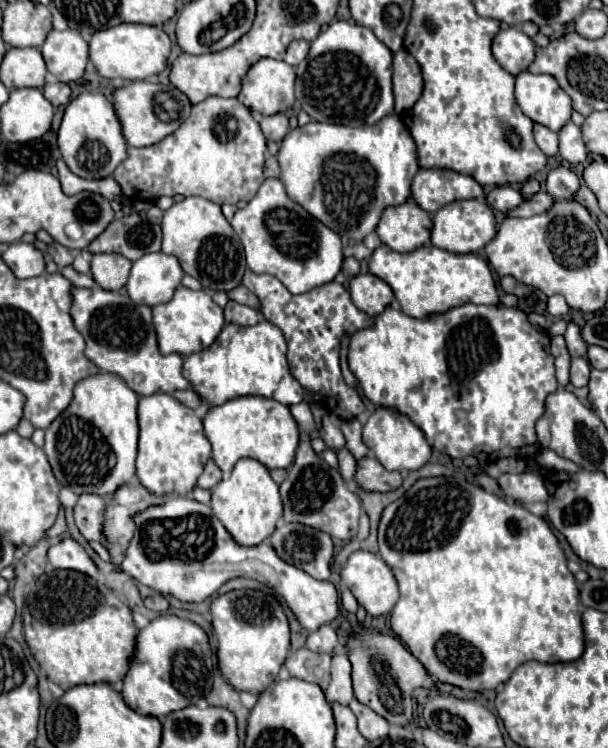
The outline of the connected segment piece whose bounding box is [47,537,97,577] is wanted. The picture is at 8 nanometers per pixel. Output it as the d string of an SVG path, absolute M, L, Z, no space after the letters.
M63 539L57 545L53 545L47 551L47 561L55 567L55 569L73 569L79 573L85 573L89 577L97 575L97 567L95 563L87 557L85 549L73 541L73 539Z

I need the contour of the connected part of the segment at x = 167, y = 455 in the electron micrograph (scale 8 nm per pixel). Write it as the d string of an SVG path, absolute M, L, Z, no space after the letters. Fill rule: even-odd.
M153 393L139 397L139 449L137 449L137 477L143 487L159 495L185 495L195 487L211 457L211 443L203 433L203 423L197 413L179 403L169 393Z

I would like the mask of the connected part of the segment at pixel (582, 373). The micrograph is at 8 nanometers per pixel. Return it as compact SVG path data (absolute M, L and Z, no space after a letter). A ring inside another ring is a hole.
M585 357L571 359L571 385L573 387L585 387L589 383L589 363Z

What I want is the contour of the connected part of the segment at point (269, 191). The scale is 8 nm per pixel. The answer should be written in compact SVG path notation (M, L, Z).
M265 179L257 195L233 215L231 227L243 243L247 267L255 273L275 275L293 295L325 285L341 271L341 237L311 217L299 203L291 201L279 179Z

